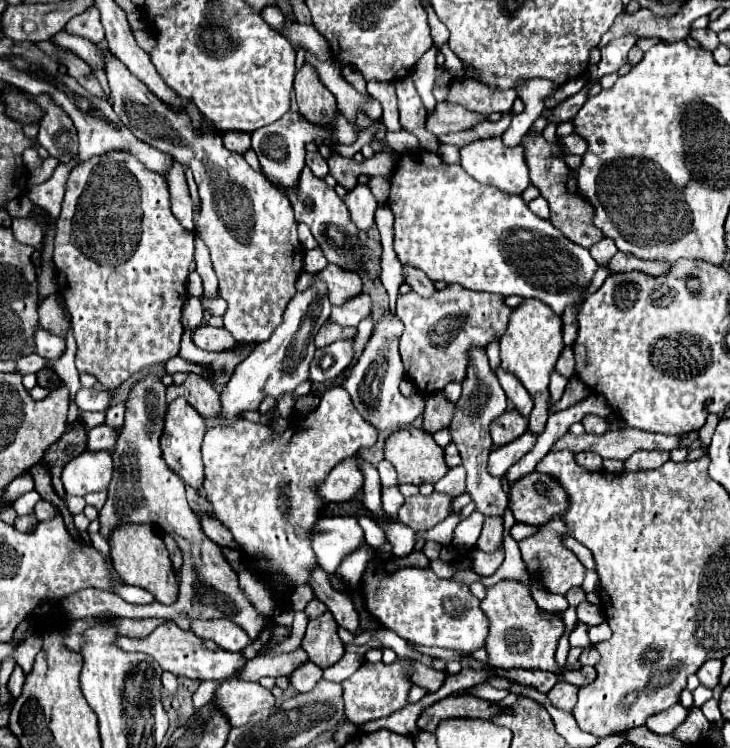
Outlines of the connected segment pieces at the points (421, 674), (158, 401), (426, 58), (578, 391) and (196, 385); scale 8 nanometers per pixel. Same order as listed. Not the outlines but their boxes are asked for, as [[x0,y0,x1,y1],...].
[[411,662,447,692],[61,376,267,638],[411,44,439,114],[549,376,591,412],[166,372,219,416]]

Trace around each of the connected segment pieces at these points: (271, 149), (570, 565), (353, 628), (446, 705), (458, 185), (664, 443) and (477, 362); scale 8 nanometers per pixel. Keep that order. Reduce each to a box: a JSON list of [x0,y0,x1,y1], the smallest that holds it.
[[251,110,357,186],[519,518,585,594],[309,568,359,634],[417,696,511,732],[387,150,599,316],[551,426,679,460],[449,348,507,516]]

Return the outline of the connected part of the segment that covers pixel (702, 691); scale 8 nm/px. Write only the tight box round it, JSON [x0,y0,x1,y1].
[692,686,713,706]

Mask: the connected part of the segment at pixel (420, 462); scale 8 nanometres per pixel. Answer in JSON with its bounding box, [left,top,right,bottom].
[385,428,447,484]

